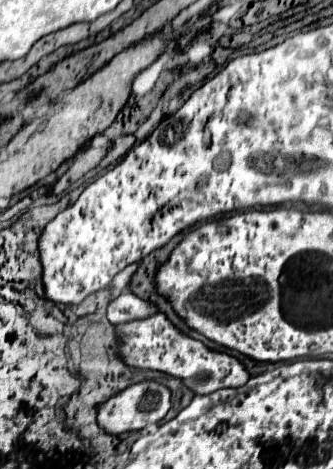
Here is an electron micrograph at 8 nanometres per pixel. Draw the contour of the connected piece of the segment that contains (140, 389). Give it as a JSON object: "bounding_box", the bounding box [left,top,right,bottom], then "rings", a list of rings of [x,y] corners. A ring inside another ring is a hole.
{"bounding_box":[97,379,171,435],"rings":[[[145,379],[141,383],[131,383],[123,391],[119,391],[119,393],[111,395],[109,399],[105,399],[103,403],[99,403],[97,405],[97,423],[105,433],[119,435],[119,433],[137,431],[151,423],[161,421],[169,409],[171,409],[171,391],[153,379]]]}

